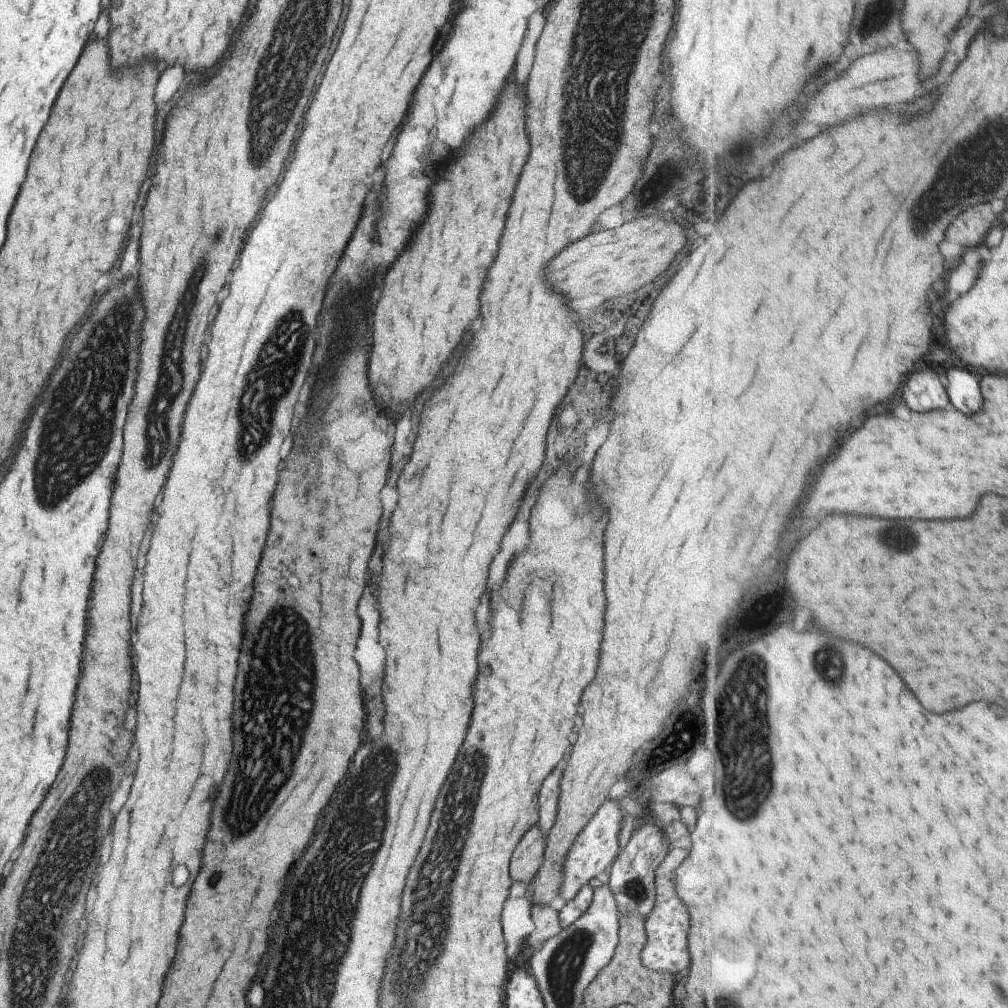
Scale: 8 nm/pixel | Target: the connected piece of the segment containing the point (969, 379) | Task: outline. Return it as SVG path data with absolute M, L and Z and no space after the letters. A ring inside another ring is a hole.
M951 368L947 372L947 390L957 410L963 410L963 414L973 416L983 410L983 394L981 386L975 378L975 374L967 368Z

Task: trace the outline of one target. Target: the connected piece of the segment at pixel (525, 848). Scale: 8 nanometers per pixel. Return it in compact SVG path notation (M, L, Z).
M537 824L531 826L527 834L523 834L521 842L517 842L513 856L511 856L511 864L509 864L511 880L524 882L529 886L533 875L541 866L545 843L546 835L541 834Z

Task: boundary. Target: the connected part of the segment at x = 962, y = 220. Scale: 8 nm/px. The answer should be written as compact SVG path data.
M991 204L973 206L953 222L947 240L965 246L979 246L989 234L989 230L995 226L995 222L997 222L997 214L991 210Z

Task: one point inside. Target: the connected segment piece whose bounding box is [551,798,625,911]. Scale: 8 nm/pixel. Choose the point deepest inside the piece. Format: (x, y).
(596, 846)

